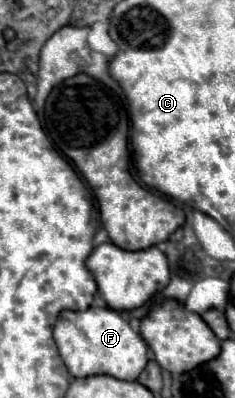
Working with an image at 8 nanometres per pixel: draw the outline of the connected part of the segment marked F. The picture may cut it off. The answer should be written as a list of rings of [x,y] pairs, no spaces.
[[[111,308],[63,310],[55,324],[55,342],[73,378],[107,374],[119,380],[137,380],[147,364],[147,344],[129,322]]]

